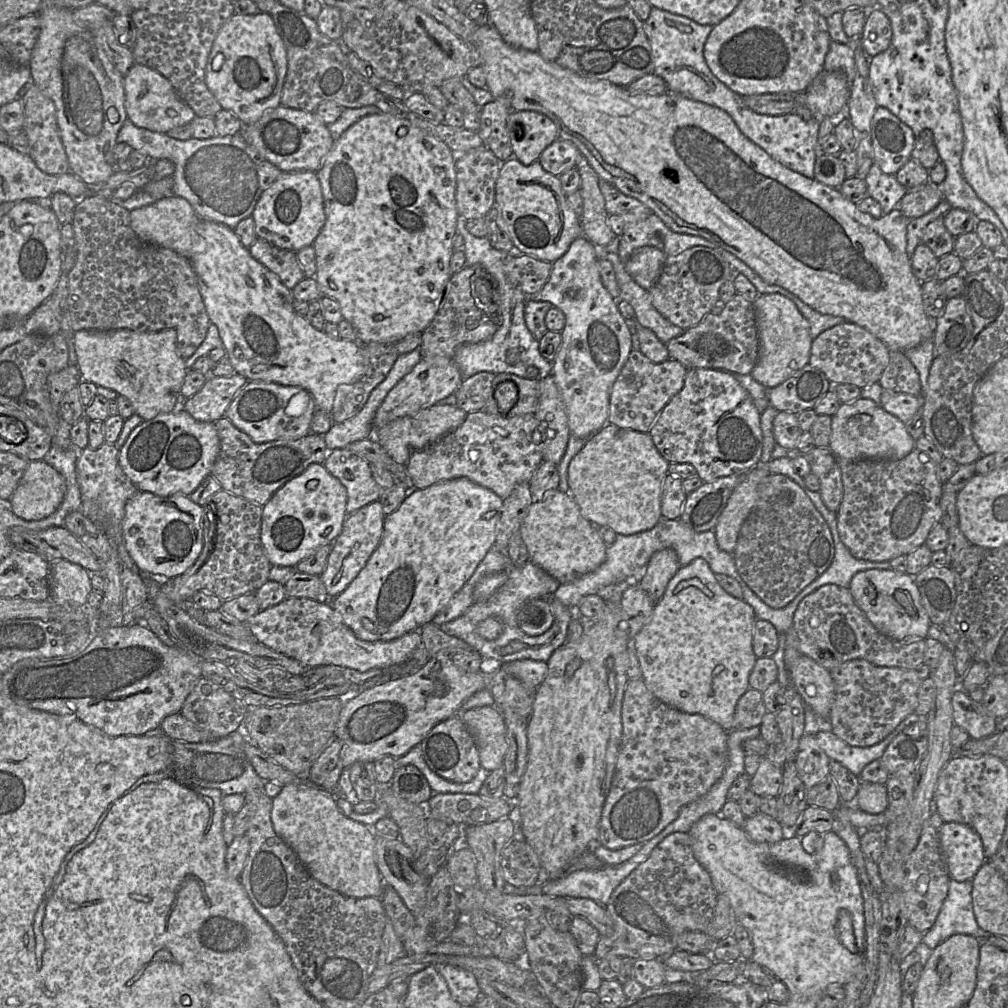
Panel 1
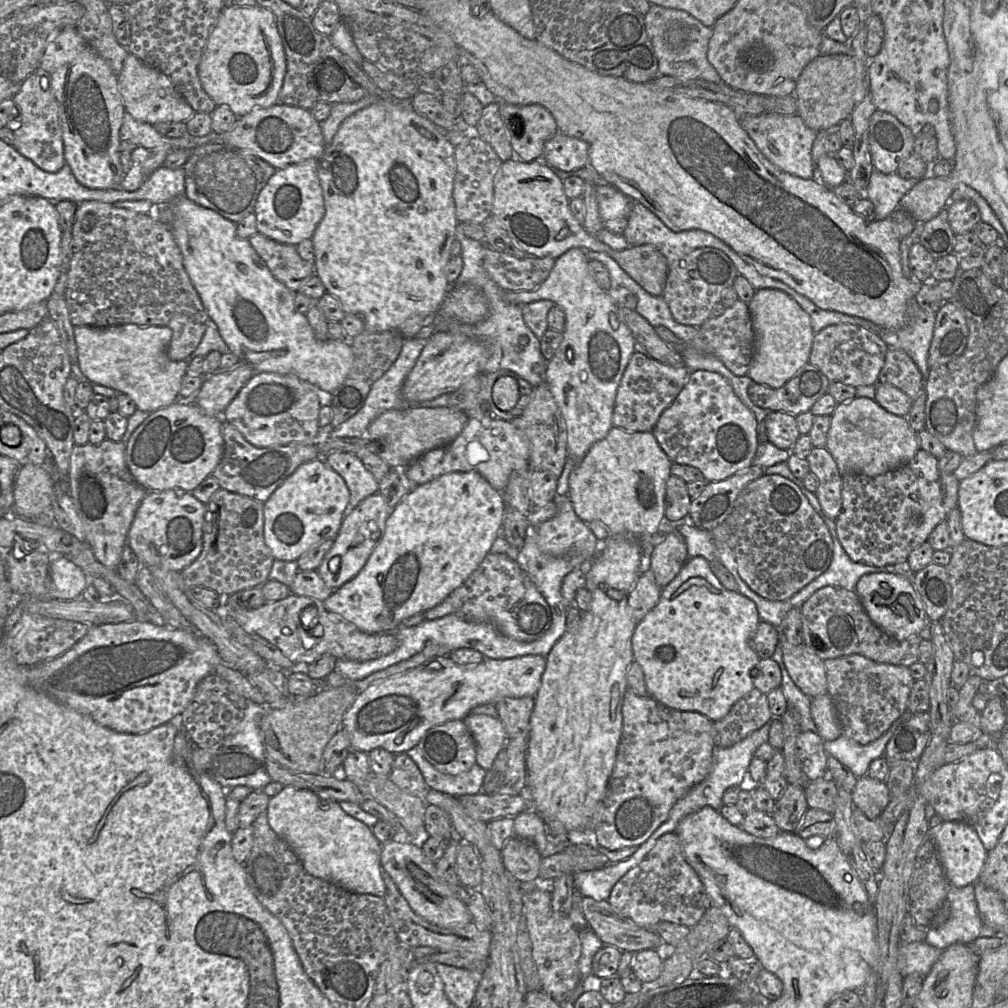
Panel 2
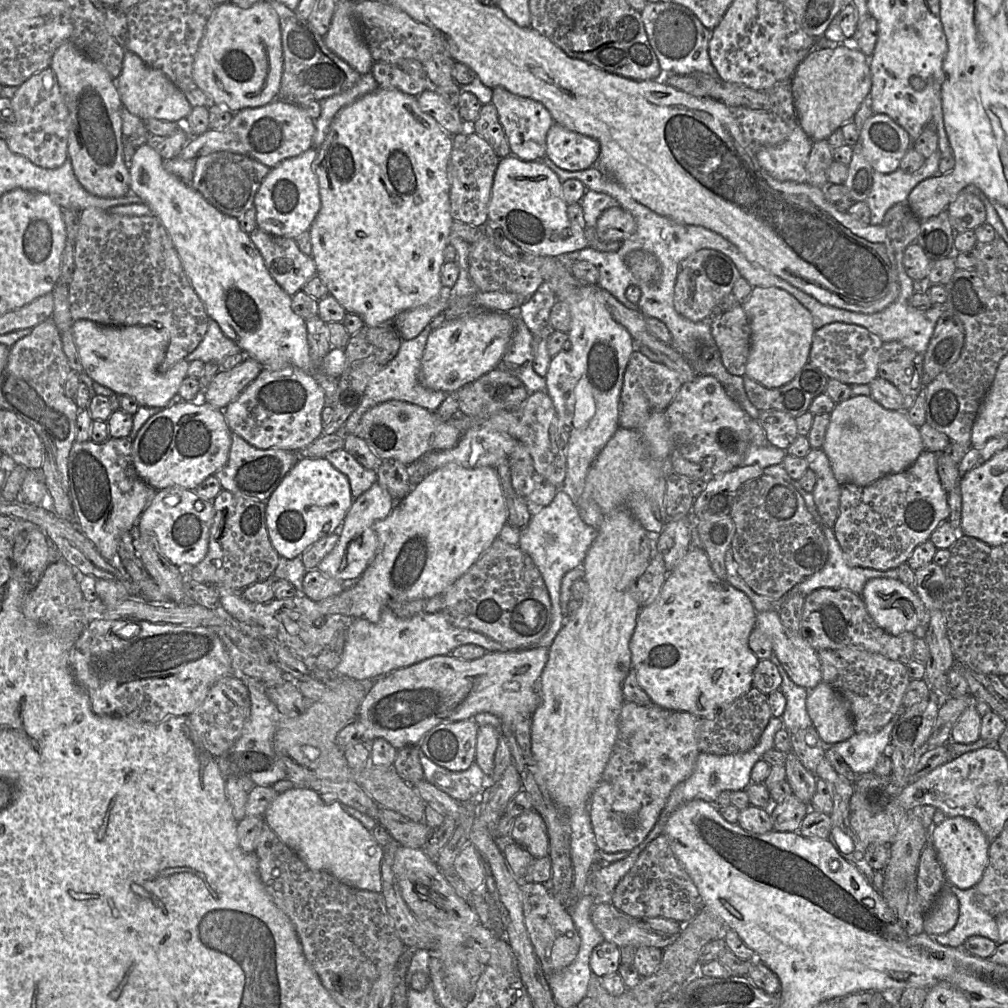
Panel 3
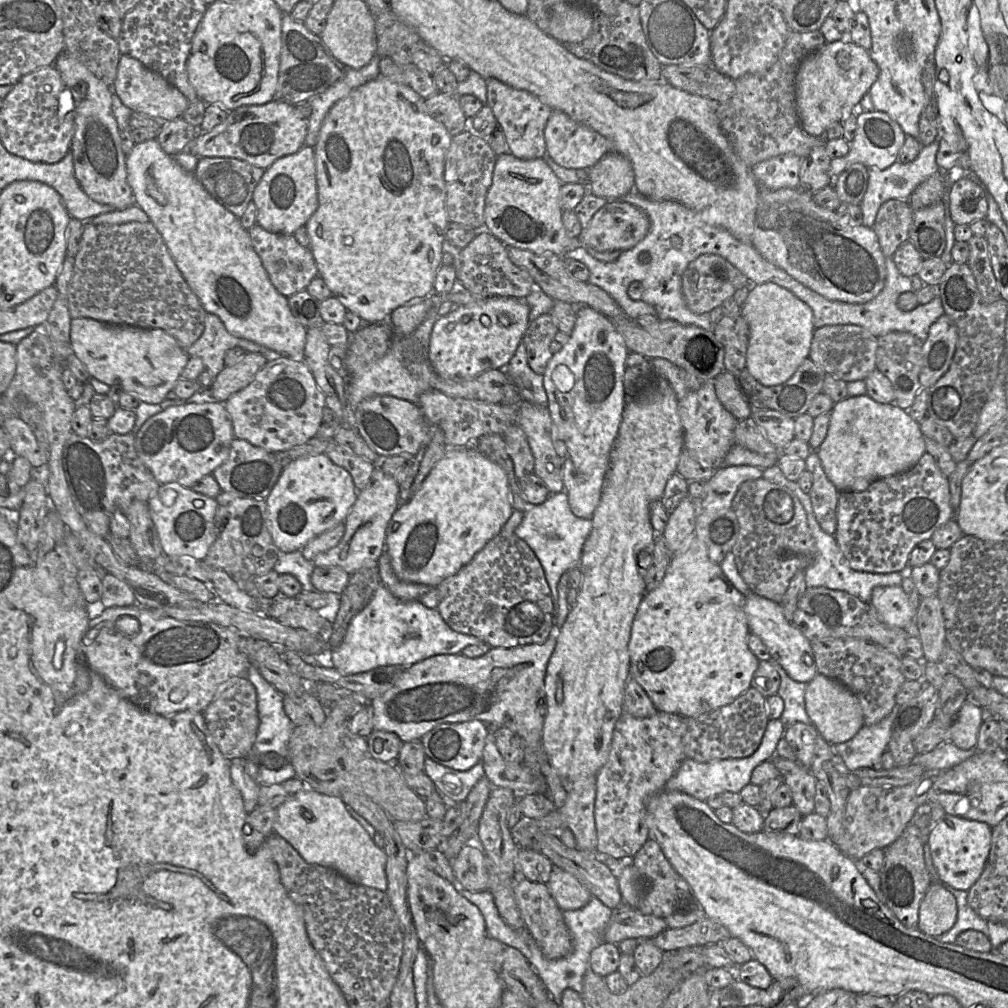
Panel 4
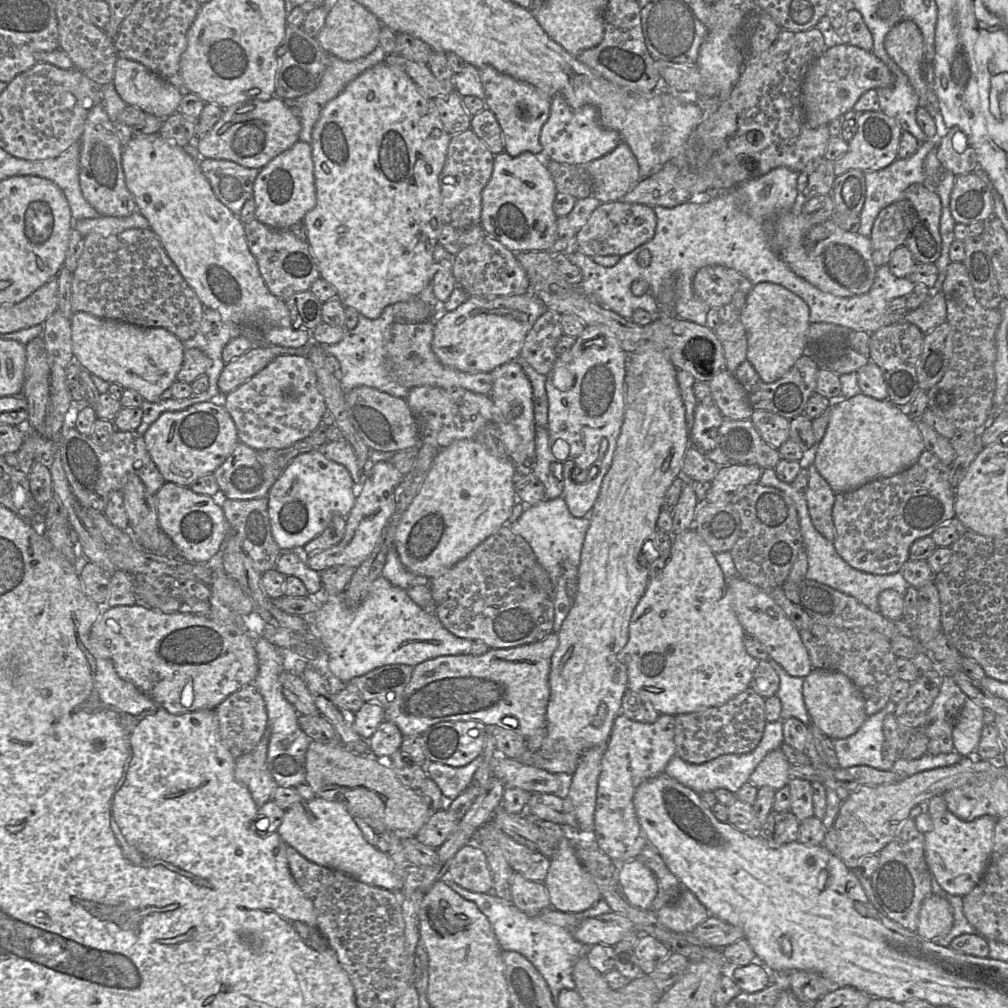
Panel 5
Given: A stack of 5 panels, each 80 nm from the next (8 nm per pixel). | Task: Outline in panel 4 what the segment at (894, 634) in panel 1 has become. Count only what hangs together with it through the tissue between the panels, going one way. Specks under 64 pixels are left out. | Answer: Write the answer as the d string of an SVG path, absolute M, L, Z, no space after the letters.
M900 586L875 587L870 604L879 618L888 626L904 628L910 622L916 622L916 612L906 593Z

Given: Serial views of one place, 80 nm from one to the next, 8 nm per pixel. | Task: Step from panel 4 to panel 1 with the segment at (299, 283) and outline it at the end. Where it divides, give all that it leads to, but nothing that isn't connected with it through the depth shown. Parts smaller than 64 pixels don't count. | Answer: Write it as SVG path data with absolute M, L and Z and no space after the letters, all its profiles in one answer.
M256 238L248 249L251 256L277 274L288 289L292 290L298 282L305 278L296 252L278 248L260 238Z

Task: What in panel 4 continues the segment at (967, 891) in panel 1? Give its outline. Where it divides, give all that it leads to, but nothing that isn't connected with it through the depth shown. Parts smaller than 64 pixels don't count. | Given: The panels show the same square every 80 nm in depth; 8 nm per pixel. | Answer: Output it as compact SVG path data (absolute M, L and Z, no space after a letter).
M947 886L948 890L953 894L957 904L957 921L948 932L937 937L936 939L942 943L954 944L957 937L968 930L978 931L988 936L988 922L978 916L968 904L968 892L957 890Z

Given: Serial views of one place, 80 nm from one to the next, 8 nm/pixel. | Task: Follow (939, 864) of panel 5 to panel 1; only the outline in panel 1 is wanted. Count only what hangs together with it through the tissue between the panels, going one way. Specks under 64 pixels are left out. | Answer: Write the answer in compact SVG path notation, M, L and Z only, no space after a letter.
M956 822L944 823L938 834L950 878L957 882L972 880L986 860L980 836Z

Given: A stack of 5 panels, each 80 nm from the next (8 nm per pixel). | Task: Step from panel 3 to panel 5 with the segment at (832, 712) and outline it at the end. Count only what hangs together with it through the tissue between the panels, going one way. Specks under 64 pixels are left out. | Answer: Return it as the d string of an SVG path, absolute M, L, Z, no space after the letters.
M813 669L804 678L803 697L812 722L831 740L853 735L868 717L861 691L840 672Z

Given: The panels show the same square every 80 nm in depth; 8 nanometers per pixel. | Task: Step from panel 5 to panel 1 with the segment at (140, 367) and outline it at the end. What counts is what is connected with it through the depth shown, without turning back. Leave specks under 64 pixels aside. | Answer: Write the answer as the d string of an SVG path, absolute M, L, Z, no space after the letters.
M126 328L75 331L73 343L82 380L112 389L119 395L125 396L131 402L134 413L143 420L150 420L160 413L170 413L174 409L179 409L177 398L187 369L185 359L177 353L176 336L176 330L172 328L156 332L139 332Z

